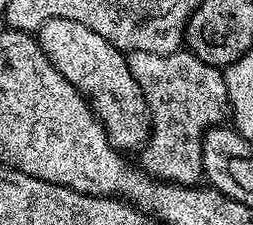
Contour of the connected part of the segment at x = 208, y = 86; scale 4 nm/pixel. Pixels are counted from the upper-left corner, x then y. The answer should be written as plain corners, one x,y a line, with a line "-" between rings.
179,49
167,55
153,55
143,51
129,52
130,72
136,77
136,85
144,93
144,101
150,110
150,136
140,148
140,166
155,179
167,183
194,185
203,178
201,147
202,138
211,127
221,124
228,115
226,81
219,68
200,61
189,49

